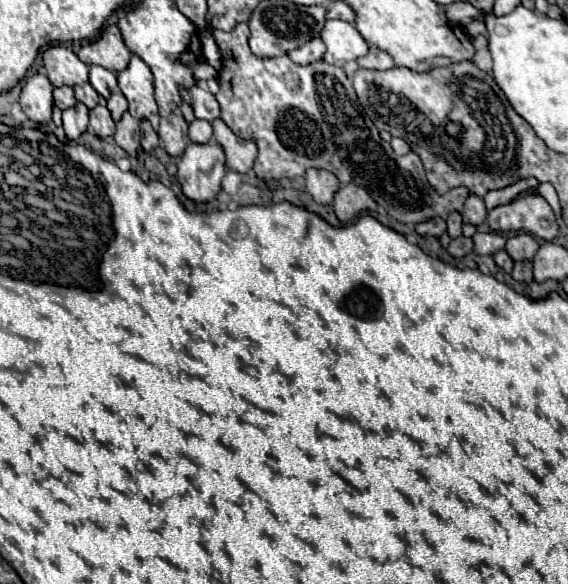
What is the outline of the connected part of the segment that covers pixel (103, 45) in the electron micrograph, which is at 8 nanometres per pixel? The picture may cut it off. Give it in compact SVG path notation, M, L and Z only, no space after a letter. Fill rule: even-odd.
M110 25L98 41L82 45L78 57L86 65L100 65L112 73L126 69L126 65L130 63L130 51L124 45L120 29L116 25Z

